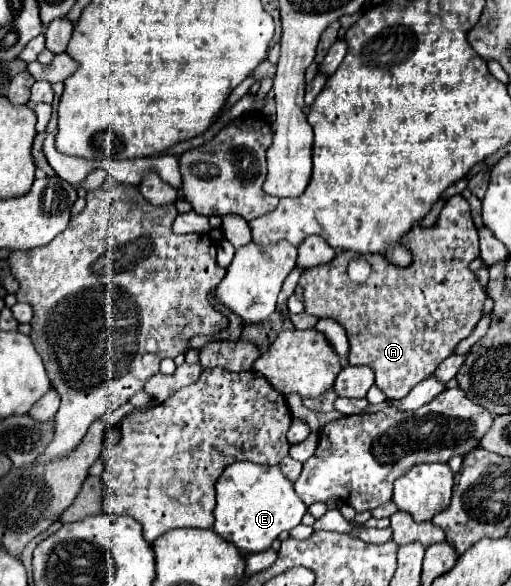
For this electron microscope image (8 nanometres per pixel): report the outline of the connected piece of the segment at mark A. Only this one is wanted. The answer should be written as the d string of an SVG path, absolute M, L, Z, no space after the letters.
M464 196L448 198L440 218L434 226L414 226L404 244L412 250L412 264L408 268L398 268L386 262L382 254L368 254L366 260L372 264L372 274L366 282L356 284L348 278L348 262L356 258L356 252L338 252L334 260L308 268L300 276L300 286L304 290L304 310L318 318L336 320L348 334L352 366L370 366L376 372L376 386L388 398L404 398L418 382L430 378L436 368L454 354L458 342L462 342L484 314L484 302L488 298L486 288L478 282L478 276L470 270L470 262L480 256L478 232L470 216L470 206Z

